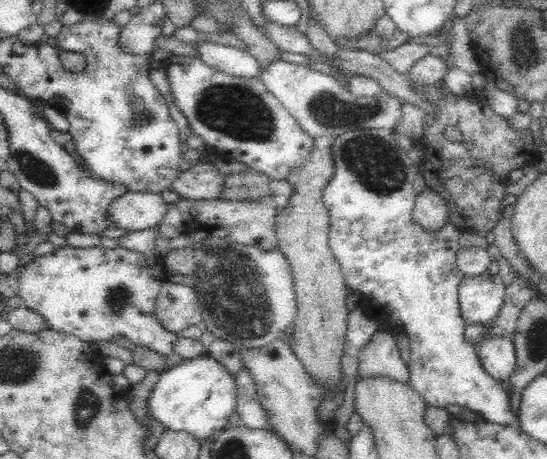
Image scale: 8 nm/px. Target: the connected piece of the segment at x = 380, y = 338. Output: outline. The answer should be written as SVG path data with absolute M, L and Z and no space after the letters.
M375 331L371 340L360 349L358 360L358 376L389 376L403 382L410 380L409 367L401 359L394 331Z

